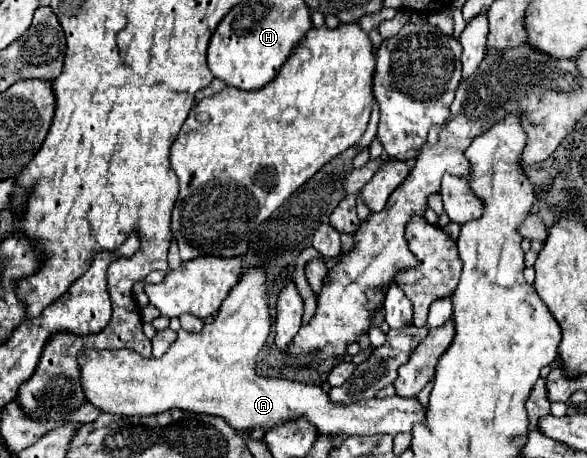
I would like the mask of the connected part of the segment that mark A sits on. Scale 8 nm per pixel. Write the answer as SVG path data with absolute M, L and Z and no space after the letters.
M257 264L247 268L231 288L219 314L201 332L179 330L177 340L161 358L143 358L133 350L83 350L77 360L87 402L111 414L149 416L165 410L189 410L221 416L237 432L255 426L277 426L291 420L307 420L317 428L317 436L363 436L411 432L415 422L423 422L425 408L417 398L371 398L351 404L333 402L315 384L287 378L267 378L255 372L257 354L271 332L267 268Z

